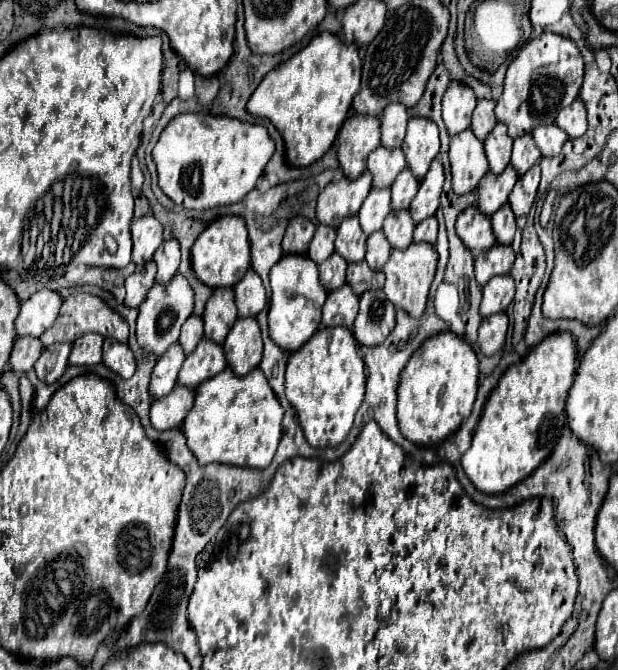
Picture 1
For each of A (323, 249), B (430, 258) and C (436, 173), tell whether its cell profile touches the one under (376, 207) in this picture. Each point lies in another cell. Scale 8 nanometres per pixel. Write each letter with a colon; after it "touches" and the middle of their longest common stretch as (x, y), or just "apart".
A: apart
B: apart
C: apart

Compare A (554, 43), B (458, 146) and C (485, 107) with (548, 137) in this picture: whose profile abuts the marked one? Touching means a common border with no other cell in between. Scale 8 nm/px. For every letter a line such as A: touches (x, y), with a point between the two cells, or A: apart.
A: touches (541, 125)
B: apart
C: apart

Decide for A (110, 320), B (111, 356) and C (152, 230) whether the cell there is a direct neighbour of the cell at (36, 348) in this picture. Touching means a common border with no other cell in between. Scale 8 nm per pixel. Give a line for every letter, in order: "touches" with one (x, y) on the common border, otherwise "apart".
A: touches (41, 342)
B: apart
C: apart

